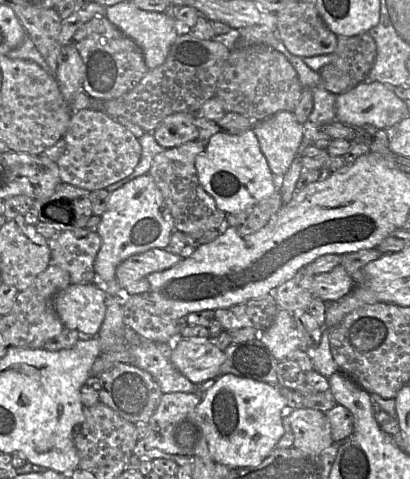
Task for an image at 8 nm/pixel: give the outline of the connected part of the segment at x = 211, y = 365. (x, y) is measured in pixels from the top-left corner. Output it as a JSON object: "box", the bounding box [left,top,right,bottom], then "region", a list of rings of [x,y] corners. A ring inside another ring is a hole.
{"box":[171,338,225,381],"region":[[[185,338],[174,342],[171,362],[189,381],[214,381],[225,361],[225,352],[209,338]]]}

